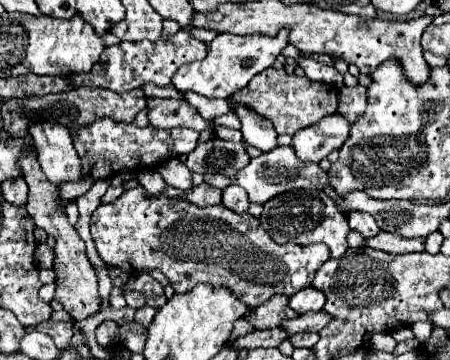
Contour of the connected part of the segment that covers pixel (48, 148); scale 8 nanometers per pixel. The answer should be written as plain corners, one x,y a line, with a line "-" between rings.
37,122
37,124
29,126
29,134
33,136
33,140
37,144
39,166
51,184
61,186
63,182
77,182
81,178
81,162
79,162
79,156
71,144
73,142
71,134
65,126
57,128
55,122

